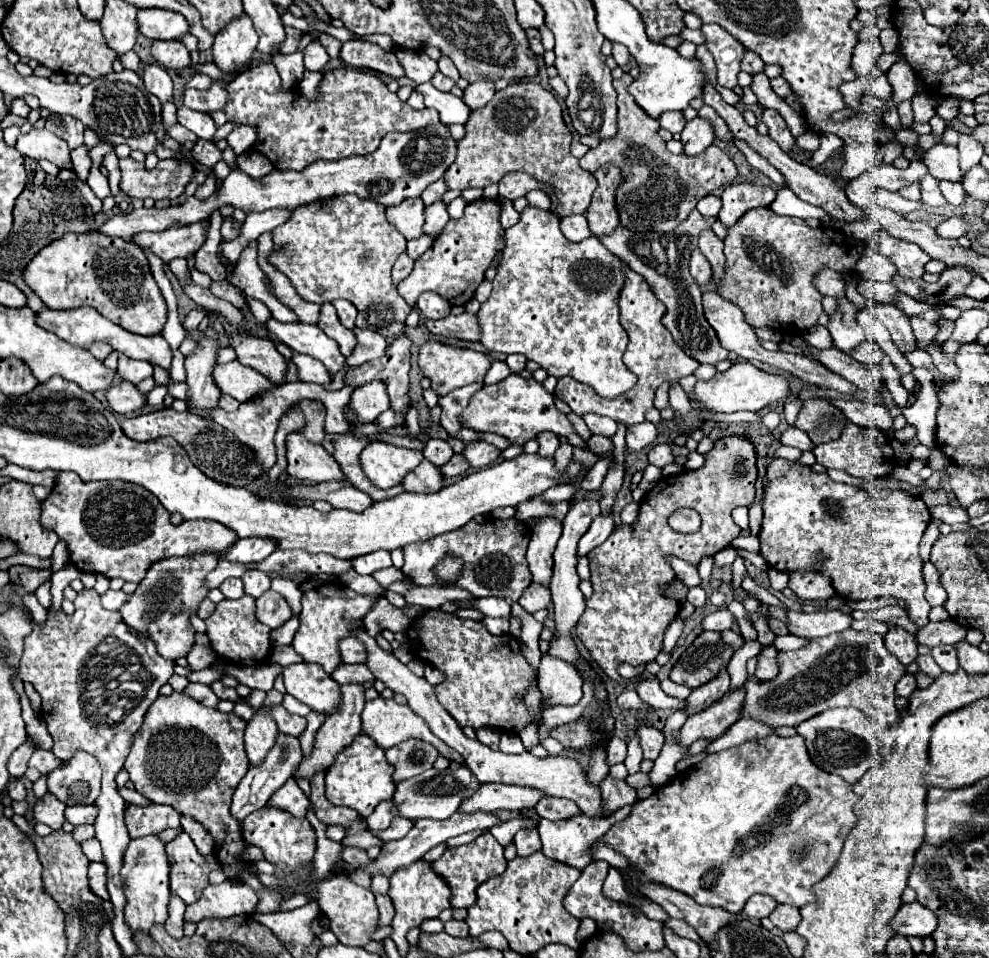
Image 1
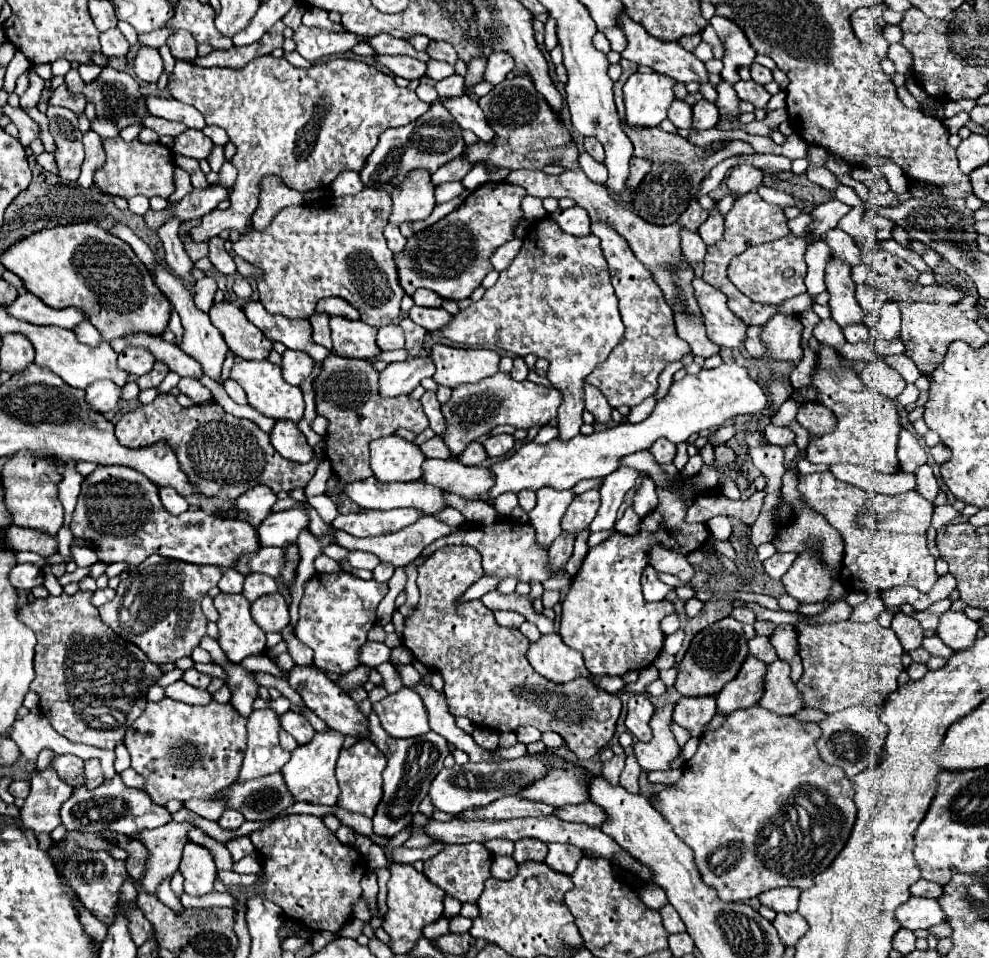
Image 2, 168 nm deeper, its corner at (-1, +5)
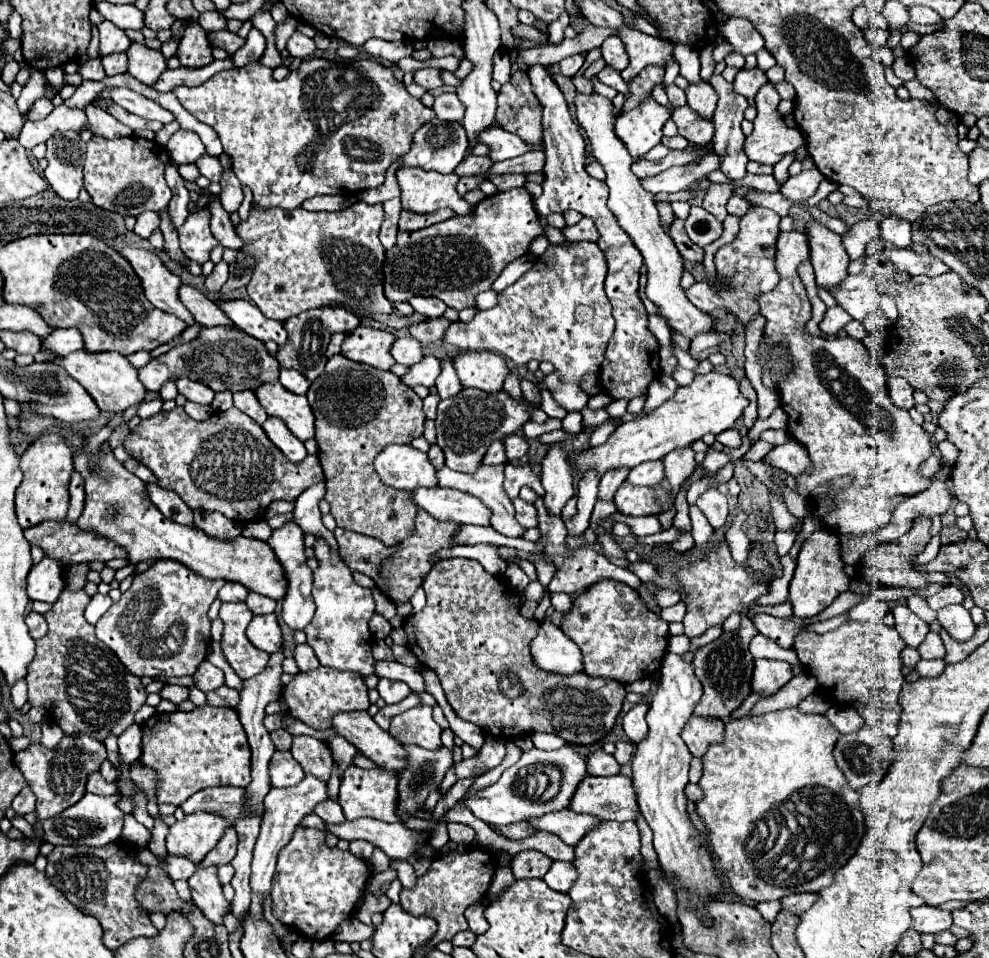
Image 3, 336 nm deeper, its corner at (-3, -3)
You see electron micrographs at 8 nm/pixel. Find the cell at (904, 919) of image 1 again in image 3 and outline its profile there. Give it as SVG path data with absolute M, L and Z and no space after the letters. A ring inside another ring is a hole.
M919 906L919 908L911 908L911 928L917 930L919 934L935 934L941 930L949 930L949 926L953 924L951 920L951 912L943 912L935 906Z

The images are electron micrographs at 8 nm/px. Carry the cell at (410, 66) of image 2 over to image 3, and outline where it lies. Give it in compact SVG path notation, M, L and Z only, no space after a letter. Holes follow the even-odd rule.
M423 68L423 70L417 70L413 74L413 82L423 86L425 90L433 90L433 88L439 88L443 82L439 78L439 68Z

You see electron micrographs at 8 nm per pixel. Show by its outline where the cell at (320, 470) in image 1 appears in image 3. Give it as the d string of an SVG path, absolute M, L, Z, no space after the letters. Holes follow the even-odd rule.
M267 418L261 428L263 428L265 434L269 436L269 440L285 454L287 460L291 460L293 464L299 464L299 462L305 460L307 450L305 450L305 446L303 446L303 442L297 440L297 438L289 432L289 428L285 426L283 420Z

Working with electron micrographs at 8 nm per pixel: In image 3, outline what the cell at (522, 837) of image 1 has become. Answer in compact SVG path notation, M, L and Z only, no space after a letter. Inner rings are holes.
M525 850L511 858L511 870L515 878L543 878L551 866L551 858L539 850Z

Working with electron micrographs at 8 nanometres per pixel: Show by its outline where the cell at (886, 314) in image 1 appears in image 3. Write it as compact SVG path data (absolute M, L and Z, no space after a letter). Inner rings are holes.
M839 290L833 294L837 304L845 308L855 320L863 322L865 316L879 306L879 296L877 294L867 294L865 290Z

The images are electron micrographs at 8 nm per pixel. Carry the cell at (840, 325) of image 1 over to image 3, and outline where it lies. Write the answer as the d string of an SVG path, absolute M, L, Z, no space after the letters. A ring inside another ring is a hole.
M811 220L805 228L809 232L811 264L815 268L817 286L833 292L847 278L849 256L841 244L841 236L827 230L817 220Z

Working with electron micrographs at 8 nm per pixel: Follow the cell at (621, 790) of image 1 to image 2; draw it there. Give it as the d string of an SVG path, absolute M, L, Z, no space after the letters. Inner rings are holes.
M625 754L613 756L609 762L603 764L603 778L605 778L607 782L611 782L611 784L617 786L617 784L619 784L619 774L621 774L623 766L625 766Z

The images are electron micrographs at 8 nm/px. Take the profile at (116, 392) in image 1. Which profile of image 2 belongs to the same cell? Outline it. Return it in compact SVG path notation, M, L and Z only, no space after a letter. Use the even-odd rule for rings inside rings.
M97 380L95 384L89 384L85 388L85 398L95 412L111 412L119 400L121 400L121 390L111 382L111 380Z

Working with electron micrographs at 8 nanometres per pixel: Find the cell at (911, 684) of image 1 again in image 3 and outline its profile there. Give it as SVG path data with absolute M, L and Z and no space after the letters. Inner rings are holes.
M921 660L915 670L919 672L921 678L935 678L943 672L943 668L945 668L943 660Z

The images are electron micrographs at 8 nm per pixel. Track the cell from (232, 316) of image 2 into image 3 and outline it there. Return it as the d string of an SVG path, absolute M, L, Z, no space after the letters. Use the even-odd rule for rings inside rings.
M181 286L181 302L185 302L185 306L189 308L189 312L193 314L193 318L207 328L213 326L223 326L223 328L235 328L235 324L229 320L229 316L225 312L221 312L221 308L209 300L203 292L199 292L197 288L191 286Z

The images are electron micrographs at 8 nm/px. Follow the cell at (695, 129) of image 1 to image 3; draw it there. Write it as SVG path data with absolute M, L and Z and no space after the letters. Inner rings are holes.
M701 82L701 84L689 84L689 88L685 90L687 94L687 104L693 112L697 112L699 116L711 120L713 112L715 112L715 104L717 104L717 94L715 90L709 86L709 82Z

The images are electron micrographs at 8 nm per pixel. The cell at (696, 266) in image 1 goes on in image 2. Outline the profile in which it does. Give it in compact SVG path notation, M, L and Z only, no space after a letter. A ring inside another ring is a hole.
M683 228L681 232L681 248L683 248L683 256L689 262L701 262L707 250L701 236L697 232L687 232L687 228Z

